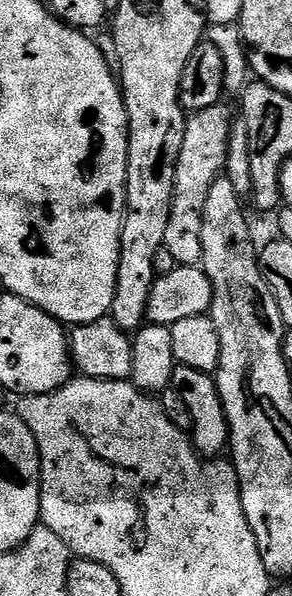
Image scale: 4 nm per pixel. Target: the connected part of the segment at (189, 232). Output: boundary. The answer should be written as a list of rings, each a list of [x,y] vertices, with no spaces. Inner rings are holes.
[[[224,105],[189,114],[184,125],[182,153],[178,157],[176,170],[176,196],[172,198],[170,225],[166,225],[164,249],[171,252],[176,264],[194,267],[202,257],[202,209],[206,197],[216,179],[225,174],[228,142],[232,132],[233,116],[228,116]]]

